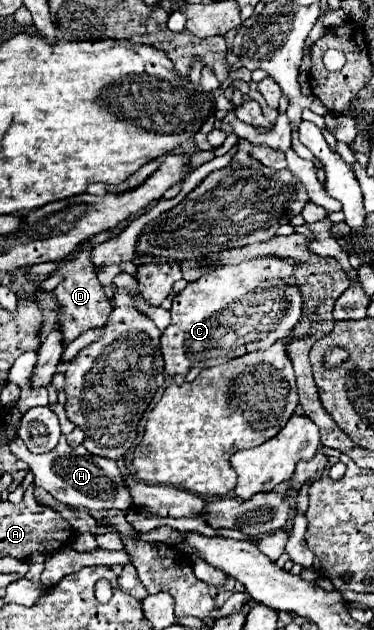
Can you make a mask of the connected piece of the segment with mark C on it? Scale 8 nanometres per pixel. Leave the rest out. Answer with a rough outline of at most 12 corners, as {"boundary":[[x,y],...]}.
{"boundary":[[254,257],[172,299],[160,351],[186,375],[302,319],[296,263]]}

